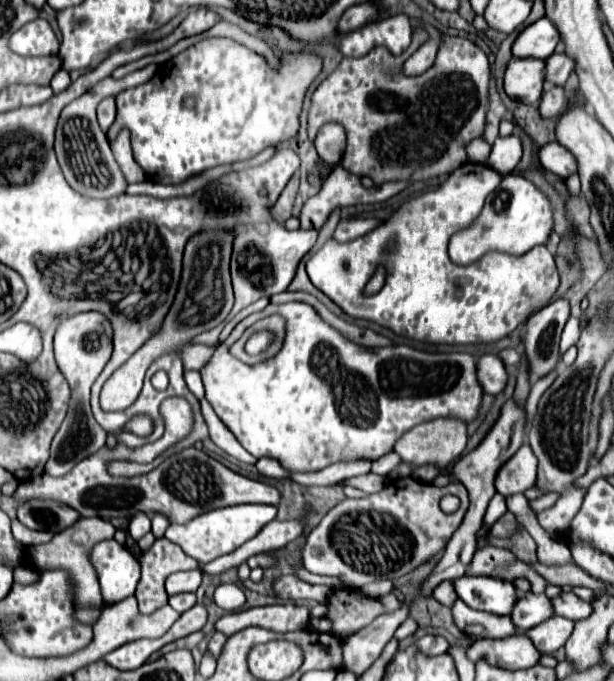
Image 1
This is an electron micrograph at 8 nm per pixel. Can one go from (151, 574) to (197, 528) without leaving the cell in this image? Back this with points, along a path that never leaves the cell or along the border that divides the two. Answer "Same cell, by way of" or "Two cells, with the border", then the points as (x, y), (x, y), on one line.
Two cells, with the border (165, 538), (179, 545), (184, 553), (193, 557), (201, 566)

